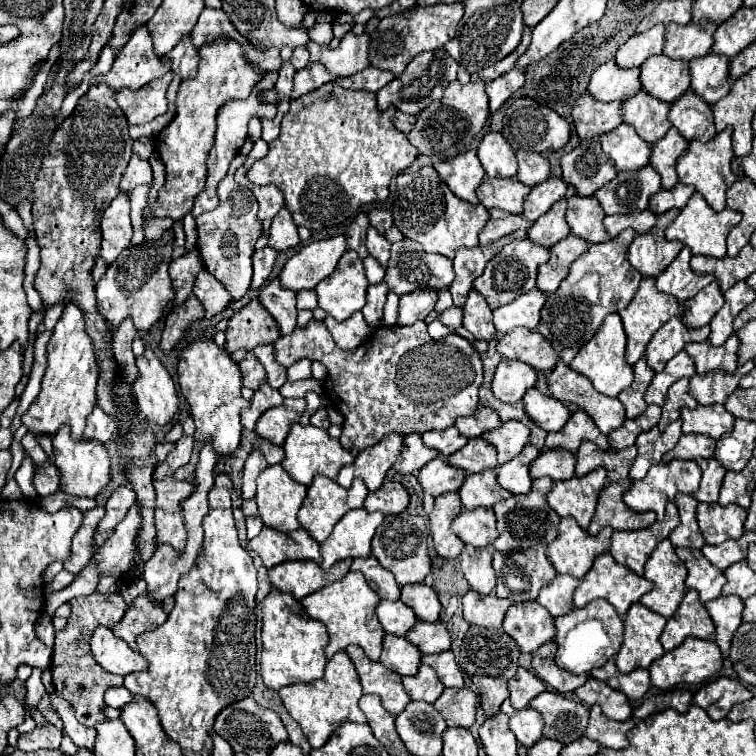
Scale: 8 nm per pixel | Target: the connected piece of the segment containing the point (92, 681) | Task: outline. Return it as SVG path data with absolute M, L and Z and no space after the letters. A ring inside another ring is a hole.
M93 591L91 595L71 599L69 605L71 605L69 623L63 631L55 633L55 647L53 647L53 659L51 659L53 687L55 687L57 695L65 697L73 705L77 721L85 727L93 727L95 723L105 719L105 715L101 713L101 707L105 705L105 701L103 701L105 689L113 687L113 685L121 685L123 677L109 675L109 671L103 671L101 665L95 659L91 659L91 649L89 649L91 633L97 625L113 627L117 621L121 621L121 617L127 609L127 603L121 597L121 593L105 593L103 595L103 593Z

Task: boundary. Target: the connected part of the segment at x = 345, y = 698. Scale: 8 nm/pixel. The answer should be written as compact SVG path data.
M339 651L337 655L333 655L327 661L325 675L321 679L303 683L303 685L301 683L287 685L287 687L279 689L279 695L281 695L281 701L283 701L285 709L289 711L289 715L301 725L311 747L325 745L325 741L333 735L333 731L337 727L341 727L341 723L347 723L347 721L367 723L367 717L363 715L363 711L357 705L363 695L363 689L357 679L357 671L355 671L353 663L347 659L345 651Z

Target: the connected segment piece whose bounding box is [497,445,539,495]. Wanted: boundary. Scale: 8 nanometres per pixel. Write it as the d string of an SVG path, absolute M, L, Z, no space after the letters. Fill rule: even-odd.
M525 445L523 451L507 461L505 465L501 465L497 469L497 481L503 489L511 491L513 495L523 495L529 493L531 489L531 477L529 477L529 465L533 459L537 459L539 449L533 445Z

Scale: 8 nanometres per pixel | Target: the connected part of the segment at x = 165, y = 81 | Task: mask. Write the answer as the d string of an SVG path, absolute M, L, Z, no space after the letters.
M167 71L161 79L153 79L137 91L125 89L117 93L117 103L131 125L149 123L167 111L167 87L171 79L173 73Z

